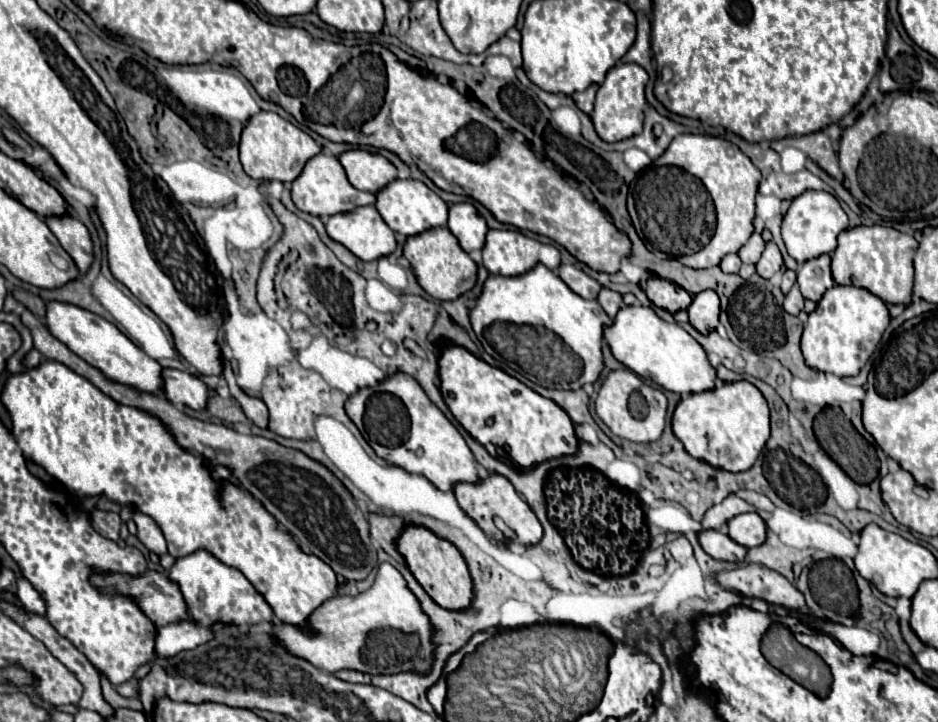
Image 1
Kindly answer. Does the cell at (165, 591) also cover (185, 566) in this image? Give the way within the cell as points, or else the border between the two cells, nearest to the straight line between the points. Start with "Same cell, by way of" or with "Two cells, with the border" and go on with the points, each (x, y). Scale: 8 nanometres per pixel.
Two cells, with the border (157, 628), (187, 617), (186, 602), (183, 602), (183, 597), (177, 584), (168, 579), (167, 572)

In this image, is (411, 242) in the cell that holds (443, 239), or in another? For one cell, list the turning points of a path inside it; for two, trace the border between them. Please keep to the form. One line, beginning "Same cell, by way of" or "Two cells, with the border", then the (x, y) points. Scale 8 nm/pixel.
Same cell, by way of (427, 243)

